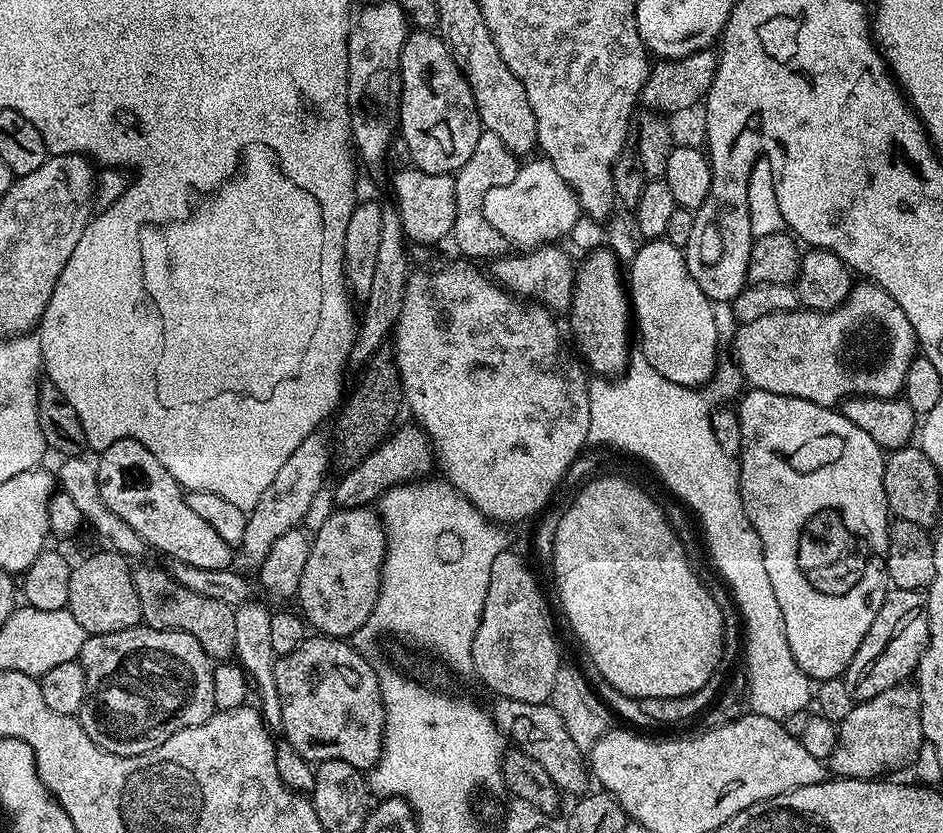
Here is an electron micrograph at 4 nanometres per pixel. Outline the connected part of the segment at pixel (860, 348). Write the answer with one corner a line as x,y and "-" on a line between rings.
871,282
860,283
829,312
766,314
740,324
740,333
732,340
732,352
737,356
741,377
751,387
802,398
823,408
854,396
899,397
906,370
918,355
916,335
906,314
902,314
902,306
886,290

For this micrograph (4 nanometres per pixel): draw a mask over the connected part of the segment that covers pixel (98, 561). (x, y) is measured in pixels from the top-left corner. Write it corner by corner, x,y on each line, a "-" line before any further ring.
103,551
86,557
80,565
77,563
70,574
70,598
68,599
67,609
74,614
74,619
82,625
82,630
88,636
114,634
118,630
130,630
141,623
138,590
134,590
134,580
132,578
133,565
128,565
131,563
116,552

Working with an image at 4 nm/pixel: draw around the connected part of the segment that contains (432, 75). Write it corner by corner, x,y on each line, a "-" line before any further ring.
432,30
409,31
406,38
406,46
402,46
402,54
400,55
400,123
398,125
398,132
406,142
406,146
410,146
410,158
413,165
423,170
423,172
429,172
430,174
455,174
462,166
466,166
466,161
469,160
470,154
474,154
474,146
478,142
481,131
478,110
474,106
474,94
470,90
470,86
466,82
462,70
454,62
450,50
445,46
444,37

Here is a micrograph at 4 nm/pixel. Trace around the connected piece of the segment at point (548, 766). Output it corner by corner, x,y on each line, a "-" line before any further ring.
496,696
490,705
492,721
498,726
498,730
515,747
521,748
534,762
542,765
542,770
550,774
554,786
561,793
579,798
589,791
590,768
586,763
585,753
576,745
574,738
570,738
562,718
558,718
558,710
554,710
551,703
535,704
534,702
518,702
514,698

